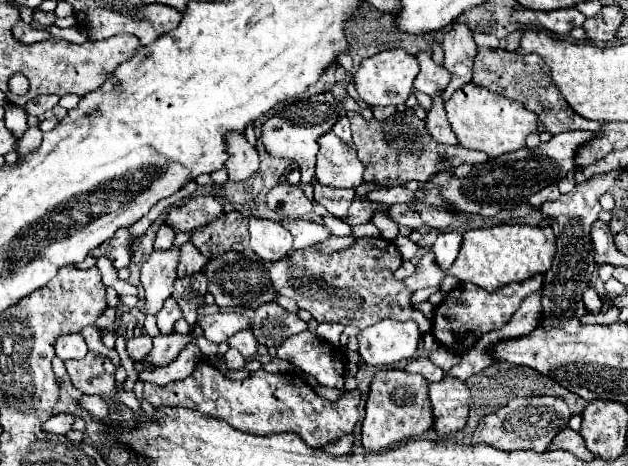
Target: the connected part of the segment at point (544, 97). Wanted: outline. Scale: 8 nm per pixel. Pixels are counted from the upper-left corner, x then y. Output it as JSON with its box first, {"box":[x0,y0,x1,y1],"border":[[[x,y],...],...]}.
{"box":[471,47,603,135],"border":[[[477,47],[471,81],[475,85],[485,87],[493,93],[499,93],[511,101],[523,103],[525,109],[529,109],[537,115],[537,129],[539,131],[549,131],[551,135],[557,135],[563,131],[599,131],[603,125],[597,121],[583,119],[567,105],[567,101],[561,97],[561,91],[557,89],[557,85],[553,85],[551,69],[535,53],[523,55],[523,53],[515,53],[515,51],[507,51],[507,49]]]}

